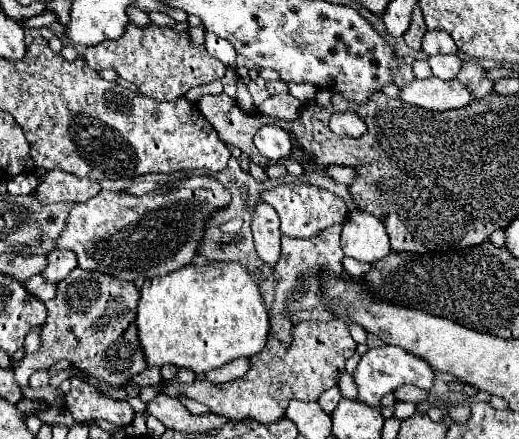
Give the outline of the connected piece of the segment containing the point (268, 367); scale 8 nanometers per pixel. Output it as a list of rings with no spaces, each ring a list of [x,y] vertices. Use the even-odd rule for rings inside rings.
[[[339,318],[331,322],[301,320],[293,324],[289,344],[281,344],[277,336],[269,334],[265,350],[251,358],[251,368],[245,376],[225,384],[211,384],[209,380],[195,380],[193,384],[173,384],[165,388],[165,394],[173,398],[185,394],[209,406],[211,412],[227,416],[229,420],[281,420],[285,416],[289,400],[317,400],[325,390],[337,386],[341,374],[345,374],[345,362],[355,354],[355,346],[357,344],[349,334],[347,324]]]

